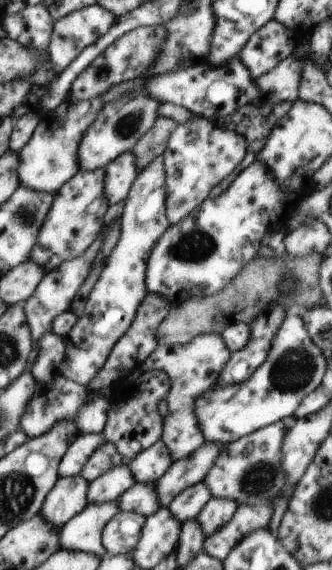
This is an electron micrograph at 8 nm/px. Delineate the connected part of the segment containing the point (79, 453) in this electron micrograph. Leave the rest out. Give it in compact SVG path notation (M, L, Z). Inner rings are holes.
M80 433L62 459L58 469L60 477L74 477L82 473L84 465L105 441L106 437L103 434Z

